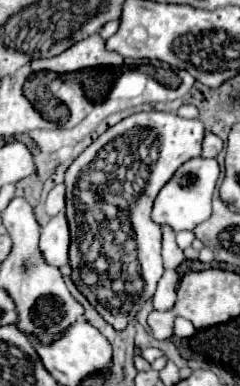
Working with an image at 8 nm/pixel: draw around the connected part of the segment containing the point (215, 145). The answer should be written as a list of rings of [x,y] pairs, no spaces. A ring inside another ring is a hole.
[[[207,132],[203,138],[203,154],[201,156],[203,158],[215,158],[221,152],[221,148],[223,148],[223,140],[219,136]]]

